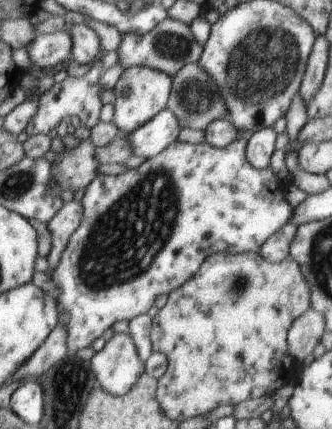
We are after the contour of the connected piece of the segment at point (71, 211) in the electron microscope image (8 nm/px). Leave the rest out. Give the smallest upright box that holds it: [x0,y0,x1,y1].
[47,200,83,273]

